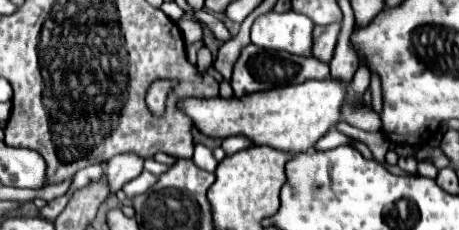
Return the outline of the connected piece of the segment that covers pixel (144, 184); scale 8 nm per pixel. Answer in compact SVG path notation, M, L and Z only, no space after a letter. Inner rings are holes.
M142 171L140 177L136 177L136 179L132 179L130 183L126 183L126 185L122 187L122 191L126 193L128 199L132 199L132 197L136 197L136 195L140 195L140 193L146 193L156 181L158 181L156 175L148 173L148 171Z

